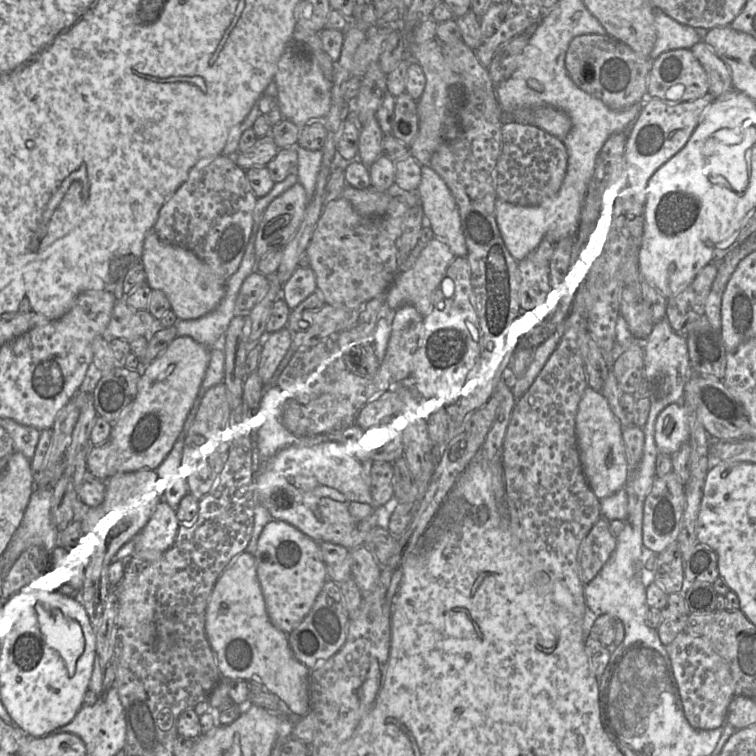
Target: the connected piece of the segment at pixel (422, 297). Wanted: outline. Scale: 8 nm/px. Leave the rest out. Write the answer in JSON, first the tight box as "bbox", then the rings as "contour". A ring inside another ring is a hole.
{"bbox":[385,238,456,318],"contour":[[[433,238],[421,250],[413,266],[399,272],[393,285],[385,295],[385,304],[393,311],[396,311],[404,306],[413,306],[423,318],[432,314],[435,310],[438,309],[439,304],[443,305],[443,300],[445,298],[449,299],[448,297],[444,296],[442,283],[444,282],[445,278],[447,278],[448,269],[450,268],[455,258],[456,256],[452,253],[446,244],[437,238]]]}

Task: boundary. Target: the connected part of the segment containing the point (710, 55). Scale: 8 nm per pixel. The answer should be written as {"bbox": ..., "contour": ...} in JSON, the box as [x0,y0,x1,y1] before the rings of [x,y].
{"bbox":[690,41,735,98],"contour":[[[701,41],[690,50],[700,61],[708,75],[709,91],[712,96],[719,98],[735,90],[730,68],[707,43]]]}

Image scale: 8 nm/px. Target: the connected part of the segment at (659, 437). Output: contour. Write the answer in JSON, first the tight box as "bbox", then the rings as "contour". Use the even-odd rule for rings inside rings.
{"bbox":[655,404,689,455],"contour":[[[669,404],[659,413],[655,422],[655,442],[659,451],[671,455],[689,442],[689,438],[689,425],[683,404]]]}

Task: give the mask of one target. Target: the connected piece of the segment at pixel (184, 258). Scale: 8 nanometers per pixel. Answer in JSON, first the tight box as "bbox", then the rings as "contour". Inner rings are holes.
{"bbox":[141,231,225,320],"contour":[[[150,231],[144,241],[141,263],[151,289],[165,293],[171,310],[181,320],[194,320],[213,311],[225,295],[225,280],[193,252],[163,242],[155,231]]]}

